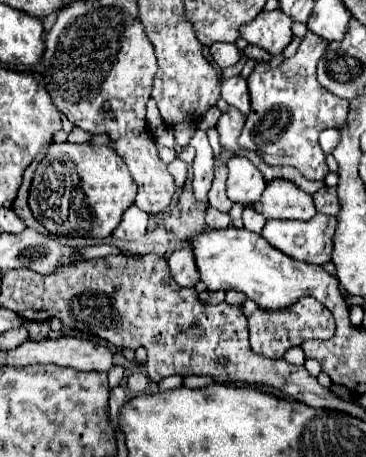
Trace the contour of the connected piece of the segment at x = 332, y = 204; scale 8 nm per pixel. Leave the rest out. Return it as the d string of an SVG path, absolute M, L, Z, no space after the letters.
M326 186L314 194L314 204L316 204L316 210L322 214L336 216L340 212L340 200L338 200L336 188L330 188L330 186Z

